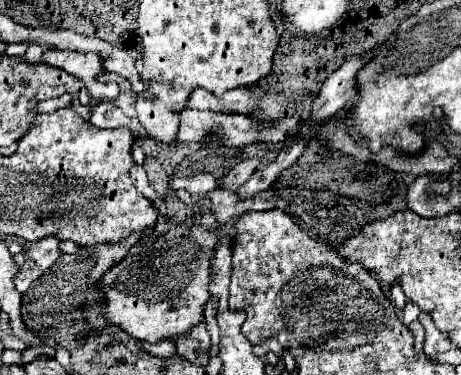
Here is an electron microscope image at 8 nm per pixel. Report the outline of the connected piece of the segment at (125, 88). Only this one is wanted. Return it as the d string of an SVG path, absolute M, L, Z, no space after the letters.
M104 73L104 75L98 77L98 81L114 81L114 83L118 83L118 85L120 85L120 95L118 95L118 99L114 99L114 103L116 103L118 107L122 107L128 115L134 113L132 105L134 105L136 93L132 91L130 83L128 83L124 77L120 77L120 75L116 75L116 73Z

